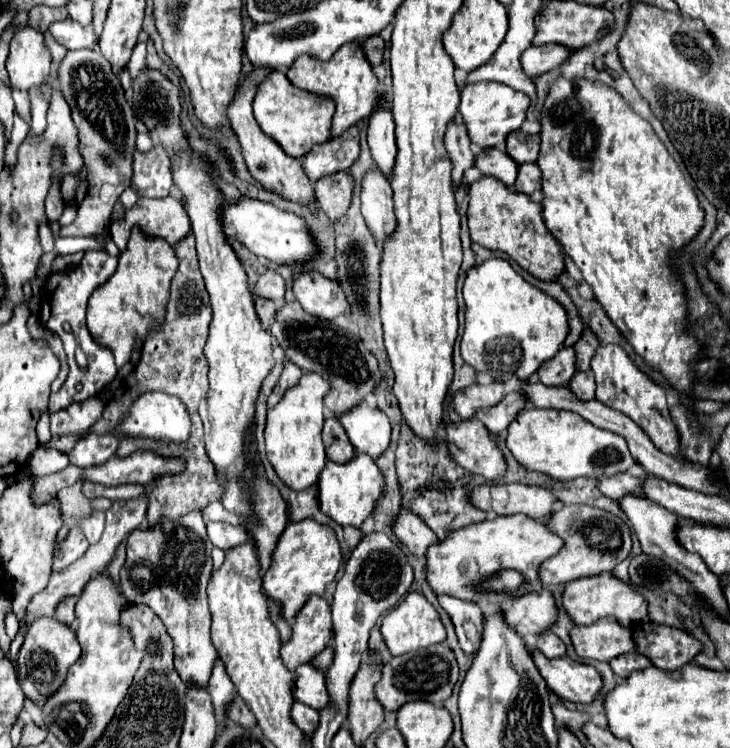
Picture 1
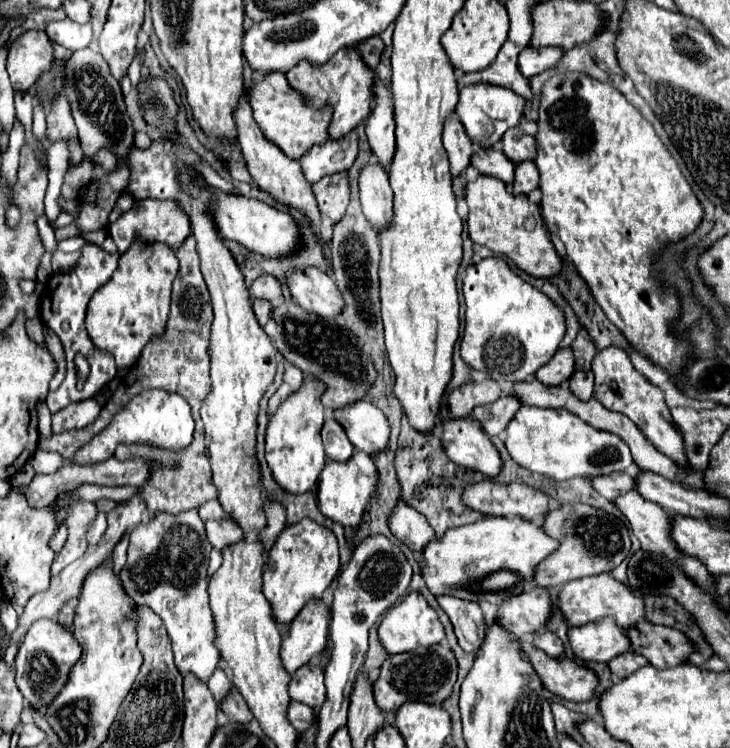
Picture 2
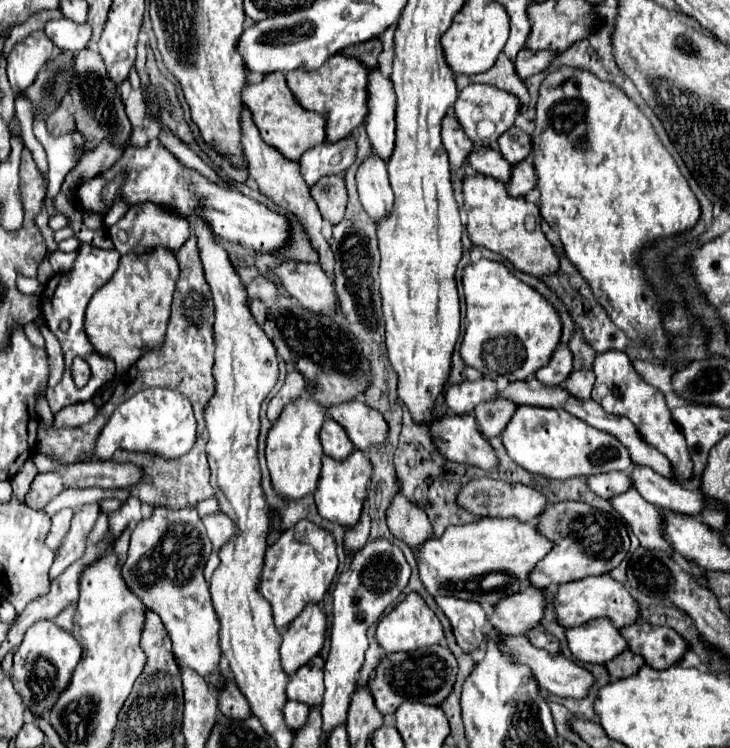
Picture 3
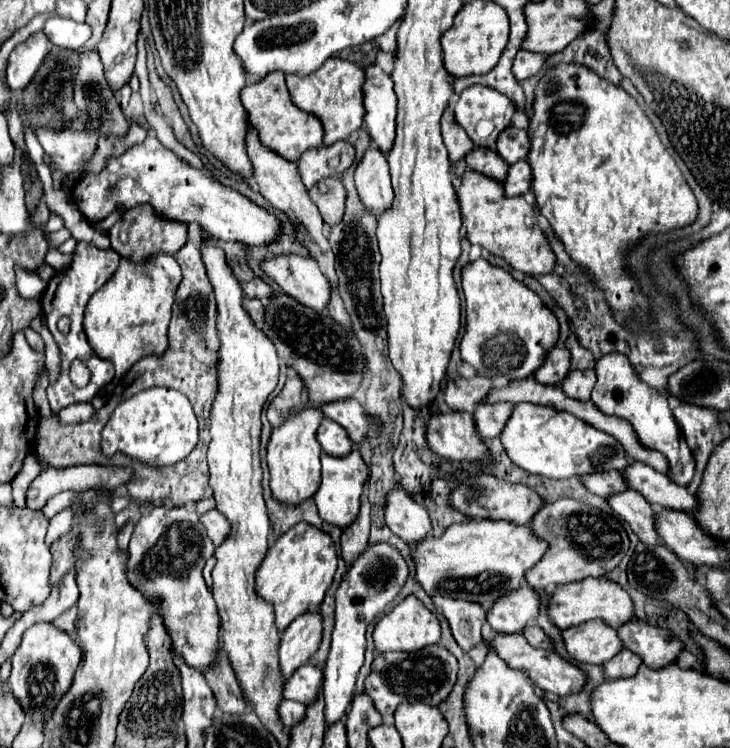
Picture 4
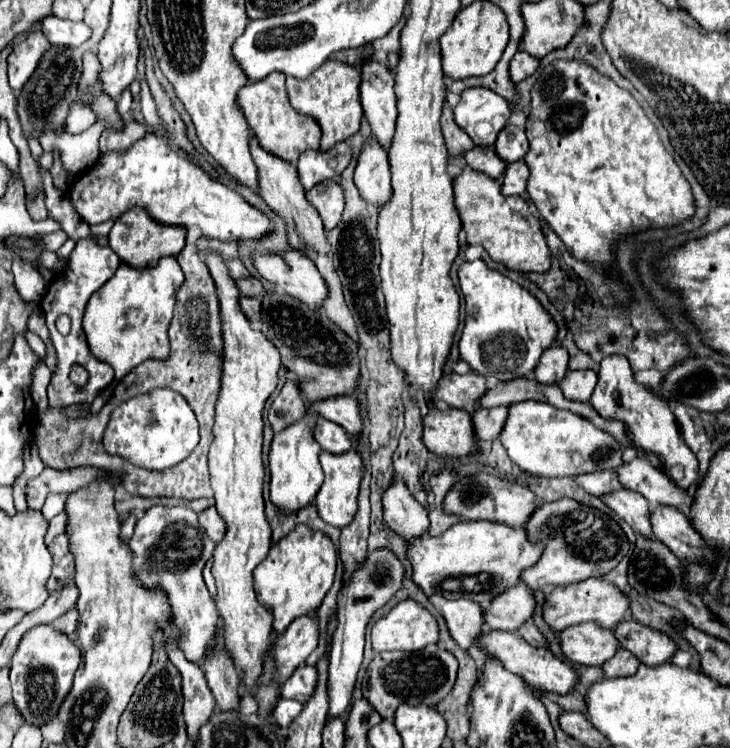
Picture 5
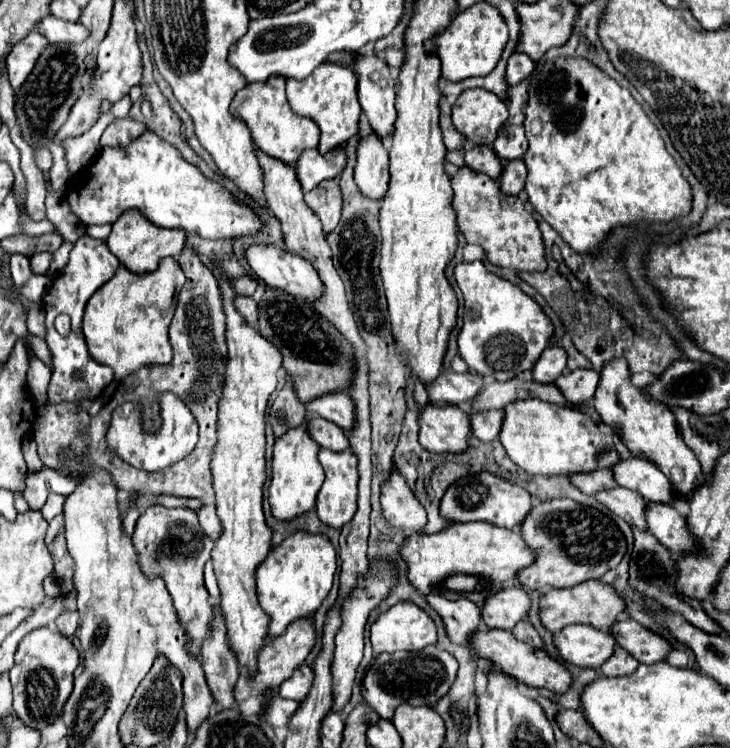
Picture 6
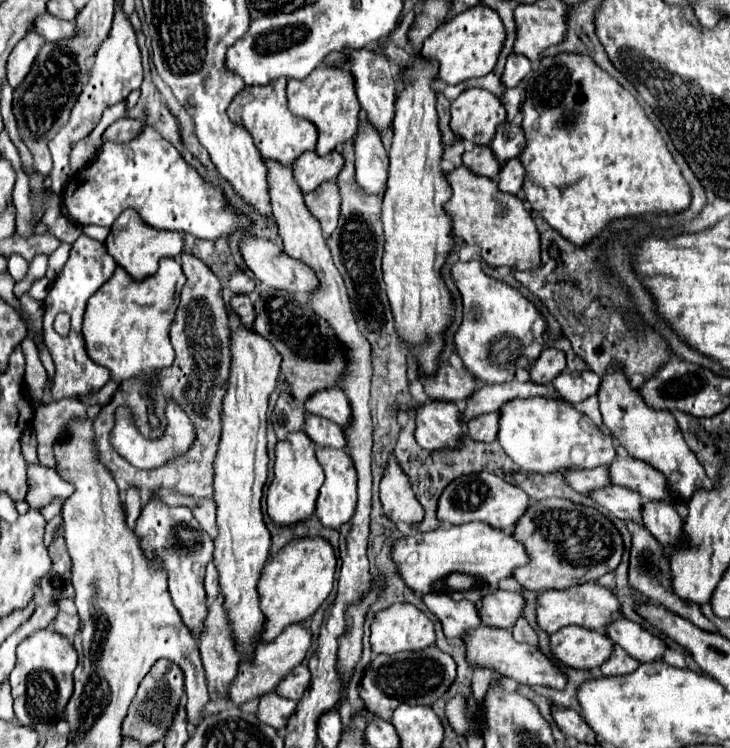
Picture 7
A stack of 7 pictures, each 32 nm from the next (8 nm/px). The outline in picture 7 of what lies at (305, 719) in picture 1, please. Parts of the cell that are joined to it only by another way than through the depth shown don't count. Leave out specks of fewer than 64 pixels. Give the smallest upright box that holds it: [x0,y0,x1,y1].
[258,692,296,730]

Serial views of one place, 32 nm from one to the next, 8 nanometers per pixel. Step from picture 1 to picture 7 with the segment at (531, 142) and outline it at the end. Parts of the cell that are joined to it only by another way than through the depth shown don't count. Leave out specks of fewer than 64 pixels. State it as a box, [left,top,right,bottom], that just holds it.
[492,122,526,162]

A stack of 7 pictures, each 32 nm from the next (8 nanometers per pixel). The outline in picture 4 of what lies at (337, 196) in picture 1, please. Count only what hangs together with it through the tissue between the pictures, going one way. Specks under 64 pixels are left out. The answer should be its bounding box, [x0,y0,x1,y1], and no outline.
[308,176,346,226]

